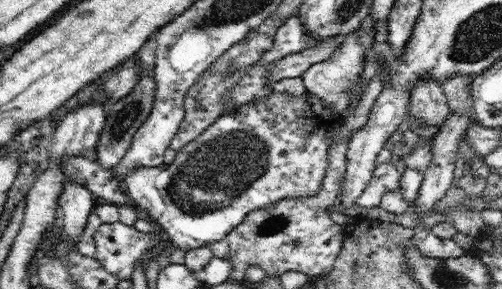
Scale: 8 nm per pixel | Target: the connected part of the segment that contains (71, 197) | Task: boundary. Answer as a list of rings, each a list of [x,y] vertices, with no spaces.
[[[68,180],[58,198],[58,203],[61,210],[59,223],[62,231],[77,244],[86,227],[88,216],[94,210],[98,200],[84,184]]]

